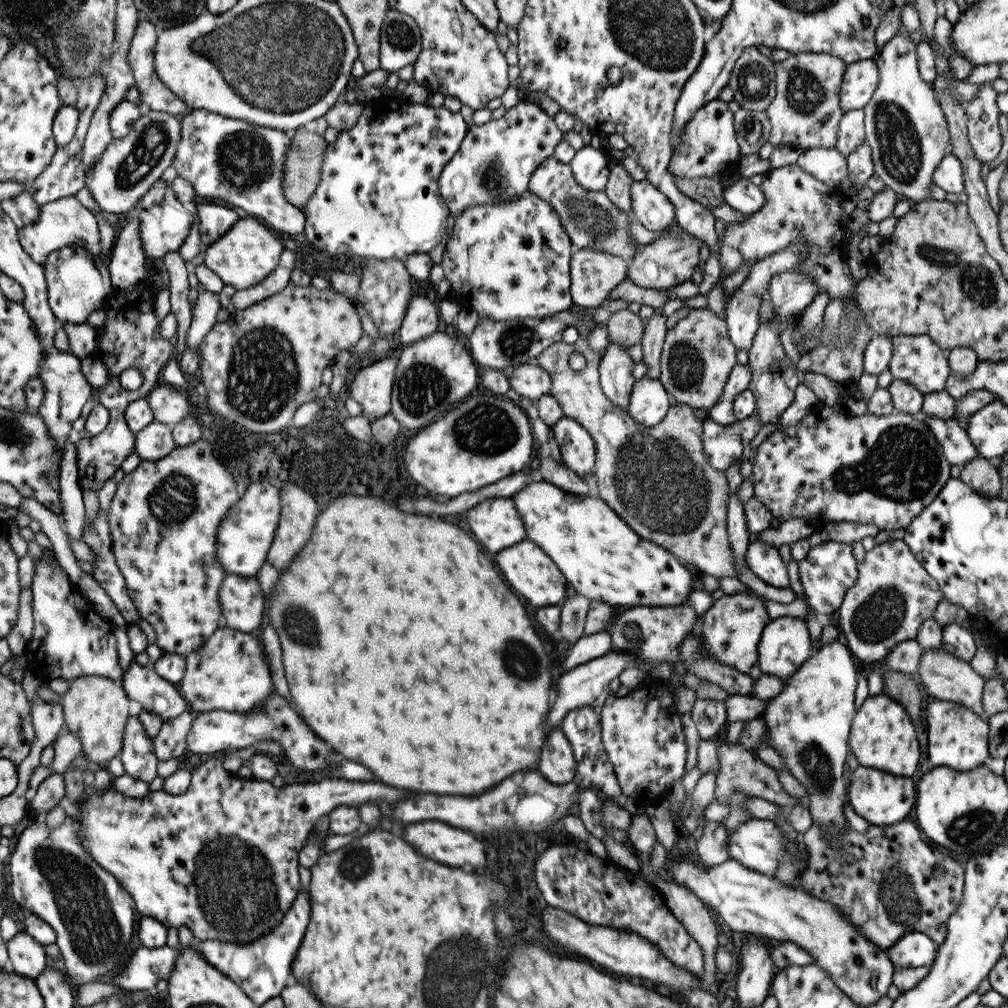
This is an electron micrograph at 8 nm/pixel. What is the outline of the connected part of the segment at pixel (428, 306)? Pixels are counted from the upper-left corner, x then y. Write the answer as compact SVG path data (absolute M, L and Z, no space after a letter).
M410 297L400 327L395 334L403 344L413 344L420 338L440 330L441 320L433 303L427 297Z

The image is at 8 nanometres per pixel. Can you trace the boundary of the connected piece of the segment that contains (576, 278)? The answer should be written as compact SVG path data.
M593 249L573 250L570 256L570 299L575 307L597 308L620 282L627 278L627 264L620 256Z

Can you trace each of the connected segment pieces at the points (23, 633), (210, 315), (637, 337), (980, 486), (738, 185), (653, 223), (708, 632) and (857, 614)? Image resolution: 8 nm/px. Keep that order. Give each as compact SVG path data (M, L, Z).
M30 587L21 589L17 606L17 622L5 636L10 653L13 656L23 655L27 642L33 633L33 610L31 610Z
M203 291L196 296L190 308L190 323L186 332L186 349L195 347L216 323L216 312L222 306L218 293Z
M626 309L615 311L607 319L606 329L608 338L621 346L640 344L642 332L644 331L637 314Z
M981 456L961 465L958 479L968 484L979 495L987 498L998 496L1000 489L1000 476L998 471L989 462Z
M743 178L723 188L722 197L727 206L746 215L757 212L765 204L764 192L761 192L759 186Z
M645 179L630 186L629 212L647 230L663 232L674 222L670 200Z
M723 595L700 618L697 634L702 640L701 654L713 658L721 666L727 666L756 680L761 674L757 666L757 643L763 628L769 622L769 616L756 595Z
M901 539L873 545L863 562L857 563L857 572L855 584L837 609L839 633L851 655L872 664L883 660L902 640L913 639L944 596Z

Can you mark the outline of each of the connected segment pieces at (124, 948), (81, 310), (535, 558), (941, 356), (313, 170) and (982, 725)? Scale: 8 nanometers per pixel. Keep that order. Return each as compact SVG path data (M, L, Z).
M66 816L64 820L48 831L44 823L38 824L31 820L17 838L13 853L7 857L9 878L6 887L24 912L33 913L44 920L56 934L55 944L63 959L63 970L72 986L76 990L87 982L93 982L99 976L117 972L119 966L127 960L131 946L129 938L133 934L138 915L134 910L133 899L129 893L117 882L117 879L99 867L84 850L76 835L80 824L76 816Z
M67 246L61 250L55 250L47 255L42 264L42 271L46 280L46 299L58 324L81 324L86 322L87 316L95 310L99 310L105 302L105 298L112 292L110 274L104 260L98 256L92 256L77 246Z
M523 539L501 552L495 554L495 564L507 584L523 596L531 606L537 608L555 605L566 596L565 577L559 572L555 563L533 542Z
M899 335L891 337L891 356L888 370L891 377L901 380L922 394L939 392L945 388L945 382L950 375L946 352L940 349L927 335Z
M301 127L290 133L281 186L285 200L298 209L304 208L319 182L326 147L325 140L315 132Z
M933 698L925 706L927 727L927 760L934 767L946 766L953 770L966 771L983 765L988 755L987 739L989 730L984 718L968 708L951 701Z

